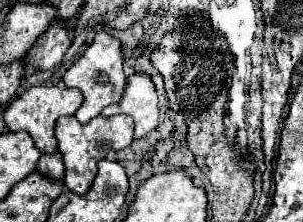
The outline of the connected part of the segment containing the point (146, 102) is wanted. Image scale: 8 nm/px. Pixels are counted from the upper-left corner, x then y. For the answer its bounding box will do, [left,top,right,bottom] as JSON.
[119,74,157,138]

